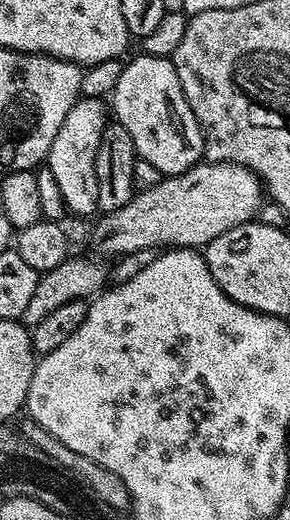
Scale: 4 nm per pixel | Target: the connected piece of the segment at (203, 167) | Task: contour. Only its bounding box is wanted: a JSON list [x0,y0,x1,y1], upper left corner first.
[91,161,265,255]

